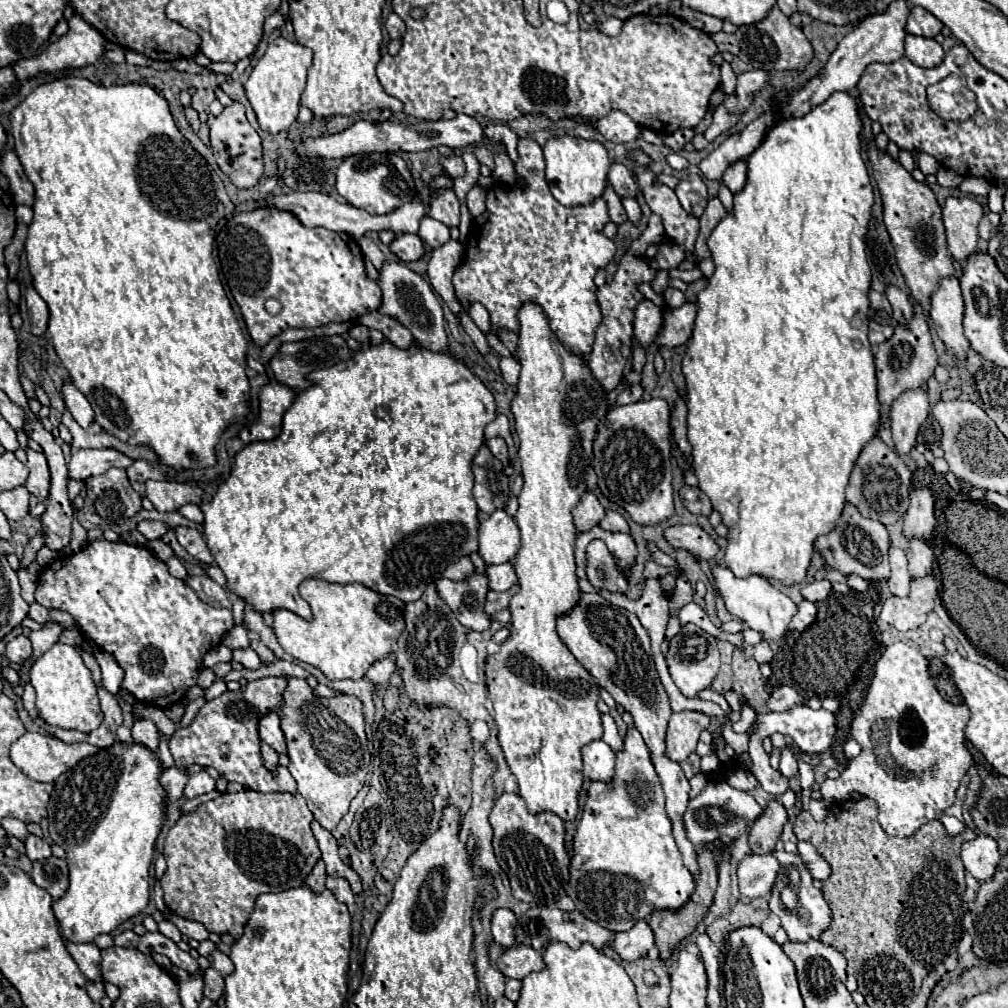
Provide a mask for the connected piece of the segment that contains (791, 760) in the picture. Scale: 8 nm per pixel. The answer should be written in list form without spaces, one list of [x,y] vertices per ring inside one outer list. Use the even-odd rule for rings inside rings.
[[[783,748],[783,754],[781,754],[781,766],[779,766],[779,770],[781,770],[787,778],[797,776],[797,760],[795,760],[795,756],[793,756],[787,748]]]

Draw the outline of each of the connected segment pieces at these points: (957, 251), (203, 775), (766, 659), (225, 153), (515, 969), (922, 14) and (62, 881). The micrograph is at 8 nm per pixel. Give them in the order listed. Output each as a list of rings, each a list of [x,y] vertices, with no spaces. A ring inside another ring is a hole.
[[[947,198],[943,206],[943,222],[949,252],[957,262],[963,262],[977,252],[977,224],[981,216],[983,208],[973,198]]]
[[[201,770],[201,772],[189,774],[189,780],[187,780],[183,796],[185,798],[195,798],[195,796],[201,796],[205,792],[211,792],[213,788],[215,788],[215,780],[207,772]]]
[[[763,640],[761,644],[757,644],[753,648],[753,658],[759,662],[759,664],[769,664],[773,660],[773,650],[769,648],[769,642]]]
[[[233,102],[213,120],[211,130],[209,130],[209,140],[211,140],[211,150],[215,156],[215,162],[223,170],[223,174],[229,176],[231,184],[235,184],[239,190],[247,190],[259,182],[259,178],[265,172],[261,138],[255,132],[255,128],[247,122],[245,106],[241,102]]]
[[[519,944],[515,948],[505,950],[503,956],[499,958],[497,966],[507,978],[517,978],[517,980],[523,980],[531,972],[545,970],[541,952],[527,946],[527,944]]]
[[[911,6],[909,16],[907,16],[907,24],[905,24],[907,34],[933,38],[941,32],[941,28],[943,28],[943,22],[939,22],[931,12],[927,12],[921,6]]]
[[[47,858],[43,862],[33,862],[33,872],[31,872],[31,880],[47,890],[51,894],[53,900],[61,898],[69,886],[69,870],[67,870],[67,862],[61,858]]]

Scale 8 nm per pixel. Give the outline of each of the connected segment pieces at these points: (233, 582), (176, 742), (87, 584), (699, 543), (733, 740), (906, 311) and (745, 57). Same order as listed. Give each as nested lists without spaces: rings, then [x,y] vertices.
[[[383,342],[379,346],[369,346],[367,350],[353,352],[353,358],[347,362],[339,362],[337,366],[315,370],[309,374],[309,380],[315,382],[311,388],[297,394],[291,408],[283,416],[283,432],[269,442],[251,442],[235,456],[235,466],[227,482],[217,488],[217,494],[209,504],[199,504],[205,520],[203,520],[203,536],[209,552],[213,554],[213,564],[221,568],[227,578],[227,590],[239,598],[243,598],[255,612],[273,614],[275,610],[289,610],[303,620],[311,620],[309,604],[299,596],[297,586],[307,578],[319,578],[325,582],[359,582],[367,588],[395,596],[403,602],[415,602],[421,598],[423,590],[437,582],[443,576],[443,570],[457,562],[461,556],[469,556],[479,548],[479,520],[477,520],[477,504],[473,498],[473,472],[471,460],[473,454],[481,448],[483,430],[493,418],[495,400],[491,392],[481,384],[481,380],[457,358],[451,354],[437,354],[429,350],[421,350],[413,344],[413,350],[397,350]]]
[[[261,678],[249,682],[249,688],[239,692],[223,692],[219,698],[205,702],[191,726],[179,728],[169,740],[169,750],[173,754],[175,766],[187,768],[191,764],[213,766],[229,782],[239,782],[257,792],[297,792],[297,784],[285,768],[271,774],[263,766],[261,740],[257,734],[259,720],[269,712],[283,706],[285,678]]]
[[[95,540],[73,556],[57,558],[39,574],[35,600],[47,610],[59,608],[69,612],[77,620],[81,632],[93,640],[99,650],[115,656],[125,672],[121,688],[129,690],[139,702],[161,710],[185,698],[187,690],[197,684],[197,676],[205,668],[203,656],[221,644],[223,634],[235,626],[229,608],[213,608],[201,602],[183,580],[167,572],[165,562],[155,558],[145,546],[127,542]]]
[[[669,526],[663,530],[663,538],[675,550],[685,550],[697,560],[711,560],[719,550],[715,540],[709,534],[705,534],[699,526]]]
[[[729,721],[729,723],[724,726],[722,730],[722,736],[725,741],[733,748],[737,755],[748,751],[749,735],[738,735],[735,733],[732,729],[731,721]]]
[[[887,286],[885,296],[891,302],[893,316],[899,324],[905,324],[909,318],[913,318],[913,304],[911,304],[909,296],[903,290],[899,290],[897,286]]]
[[[775,6],[769,12],[769,16],[757,24],[739,26],[739,30],[735,34],[717,32],[717,34],[711,34],[711,38],[717,44],[719,52],[731,52],[731,54],[739,56],[743,62],[751,64],[753,68],[763,66],[765,70],[797,70],[797,72],[803,72],[805,66],[813,58],[811,42],[801,32],[801,28],[791,26],[789,18],[779,10],[779,6]]]

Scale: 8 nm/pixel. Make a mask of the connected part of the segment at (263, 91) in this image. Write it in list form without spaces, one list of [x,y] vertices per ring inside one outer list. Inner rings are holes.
[[[275,38],[267,52],[259,58],[259,62],[253,66],[247,82],[243,84],[245,96],[251,102],[261,130],[269,134],[277,134],[281,130],[287,130],[299,114],[299,96],[305,90],[307,72],[313,62],[313,52],[297,42],[289,42],[285,38]]]

